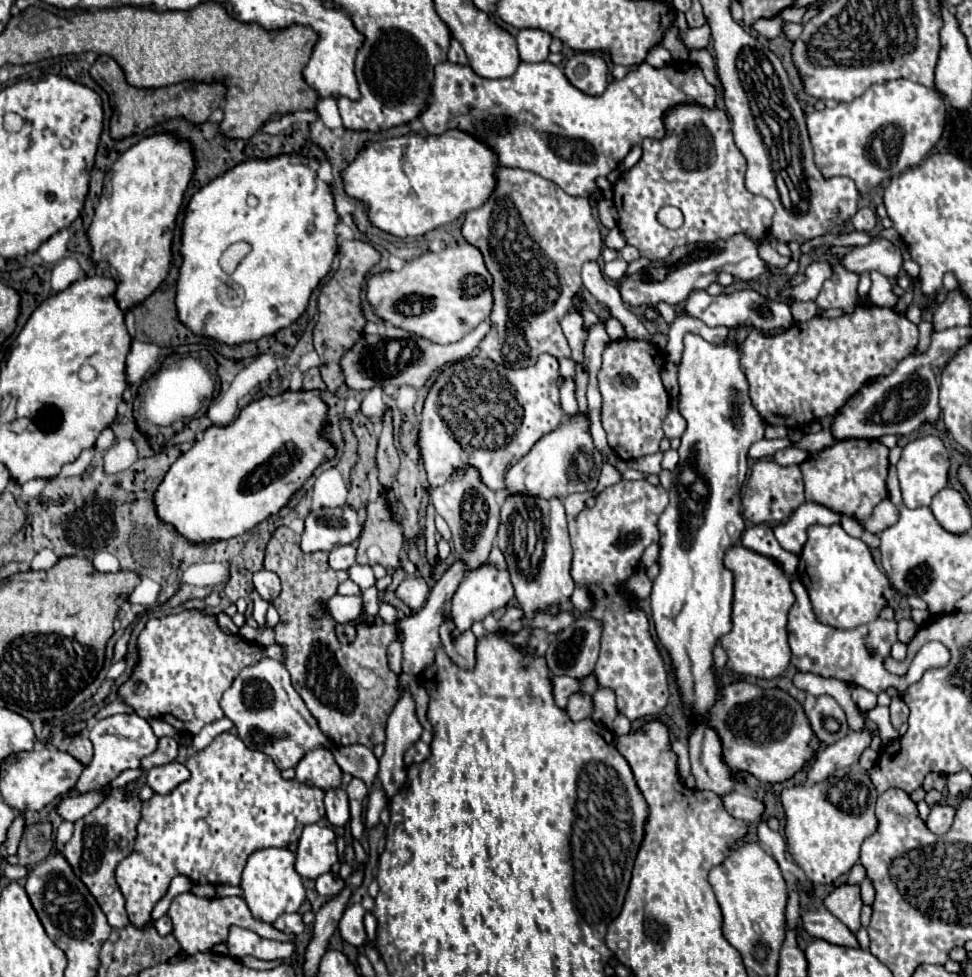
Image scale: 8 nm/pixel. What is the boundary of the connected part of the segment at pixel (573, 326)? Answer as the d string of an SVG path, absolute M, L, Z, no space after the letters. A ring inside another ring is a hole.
M570 310L562 322L560 322L562 330L564 330L564 336L568 338L568 344L572 348L572 360L574 362L582 362L584 360L584 340L588 336L588 330L584 328L584 318L582 314L578 314L576 310Z

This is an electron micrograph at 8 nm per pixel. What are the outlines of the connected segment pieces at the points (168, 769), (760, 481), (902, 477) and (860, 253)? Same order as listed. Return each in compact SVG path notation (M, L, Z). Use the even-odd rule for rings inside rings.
M168 762L162 766L154 766L150 774L146 774L148 786L158 794L170 794L178 784L190 778L190 770L182 762Z
M758 460L752 466L752 474L744 488L742 498L742 516L754 524L768 524L786 522L792 512L804 502L804 484L798 466L780 466L774 460Z
M922 436L904 446L896 468L898 468L898 480L900 480L904 504L908 508L918 508L918 506L930 506L932 496L936 492L940 492L942 488L946 488L950 460L948 460L948 452L938 436Z
M878 238L866 246L854 248L842 258L844 266L852 272L878 270L880 274L894 278L902 270L902 250L884 238Z

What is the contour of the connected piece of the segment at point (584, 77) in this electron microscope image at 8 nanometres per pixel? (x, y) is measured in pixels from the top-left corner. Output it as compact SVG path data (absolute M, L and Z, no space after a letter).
M578 52L566 62L564 74L572 86L588 96L600 96L608 86L608 64L598 54Z

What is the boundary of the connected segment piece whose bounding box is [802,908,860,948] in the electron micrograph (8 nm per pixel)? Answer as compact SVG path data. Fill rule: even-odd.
M814 910L814 912L806 912L802 914L802 922L808 934L812 934L814 938L822 938L830 944L838 944L838 946L850 946L850 948L860 948L860 942L856 938L854 932L850 932L844 922L840 922L834 914L830 914L828 910Z

